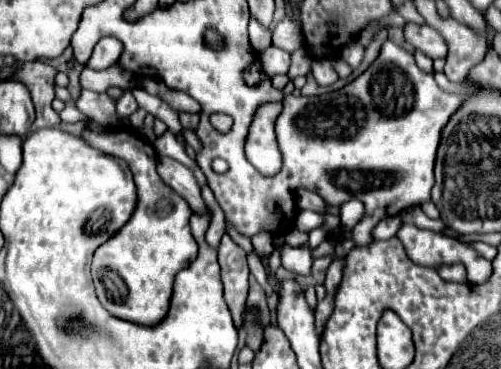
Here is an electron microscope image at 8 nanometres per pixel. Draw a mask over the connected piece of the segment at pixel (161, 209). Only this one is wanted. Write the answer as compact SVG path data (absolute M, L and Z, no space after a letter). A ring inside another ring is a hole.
M86 129L82 139L112 157L124 159L134 173L138 191L136 211L130 221L94 253L92 279L96 295L114 317L142 325L158 323L168 311L176 273L196 259L198 253L198 245L188 227L192 209L158 177L156 149L134 129L112 129L108 133Z

